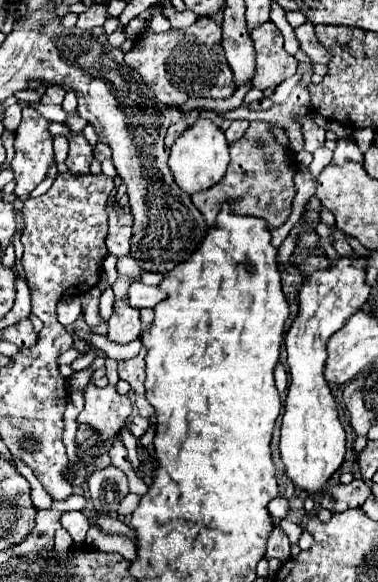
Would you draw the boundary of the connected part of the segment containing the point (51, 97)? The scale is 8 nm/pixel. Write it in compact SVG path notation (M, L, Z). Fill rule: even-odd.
M53 87L53 89L47 89L47 91L43 93L41 103L43 103L43 105L49 105L49 103L51 103L51 105L61 105L63 97L65 97L65 91L63 91L63 89Z

